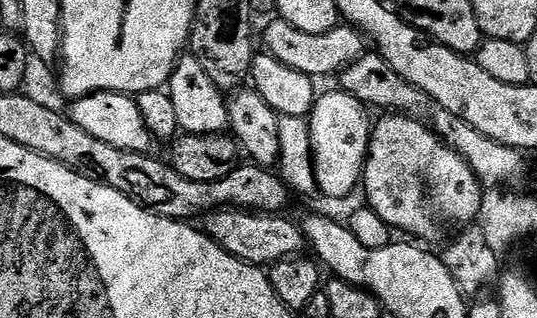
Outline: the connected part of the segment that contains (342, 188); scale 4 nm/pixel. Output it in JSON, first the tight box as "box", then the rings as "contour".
{"box":[308,91,371,197],"contour":[[[338,91],[319,97],[308,115],[309,138],[313,148],[313,170],[318,190],[329,197],[345,197],[353,188],[358,188],[363,177],[365,157],[369,154],[369,135],[371,132],[370,110],[349,93]]]}

